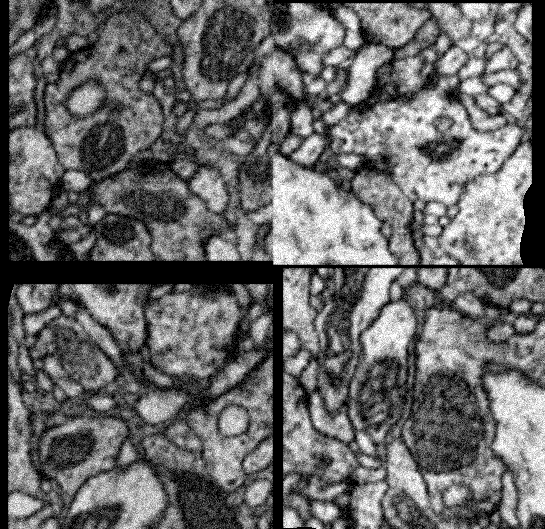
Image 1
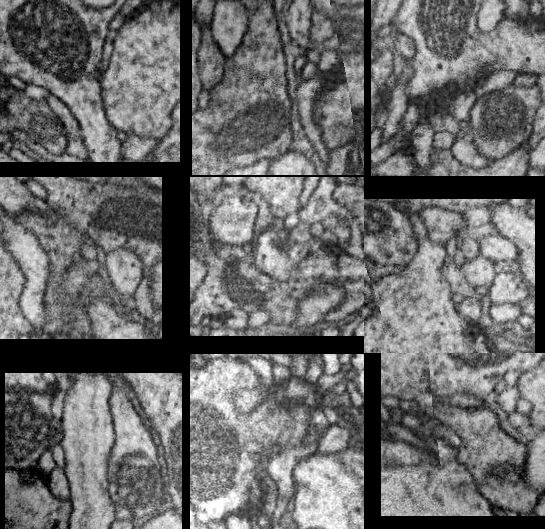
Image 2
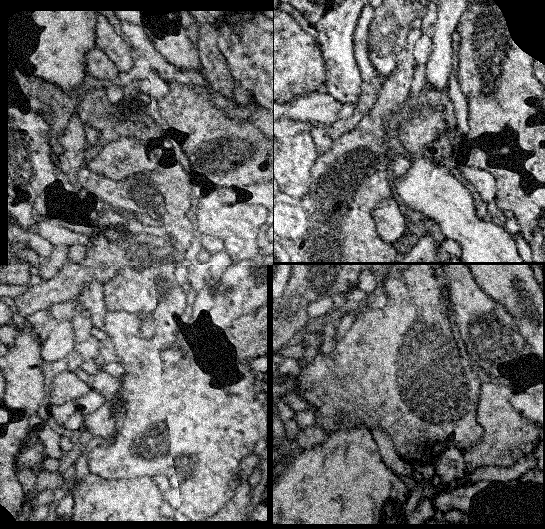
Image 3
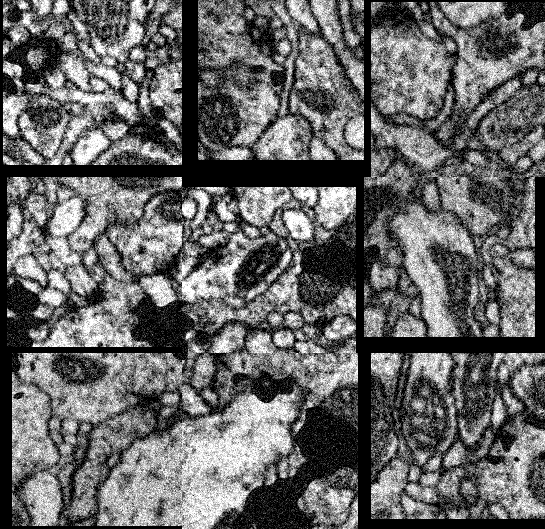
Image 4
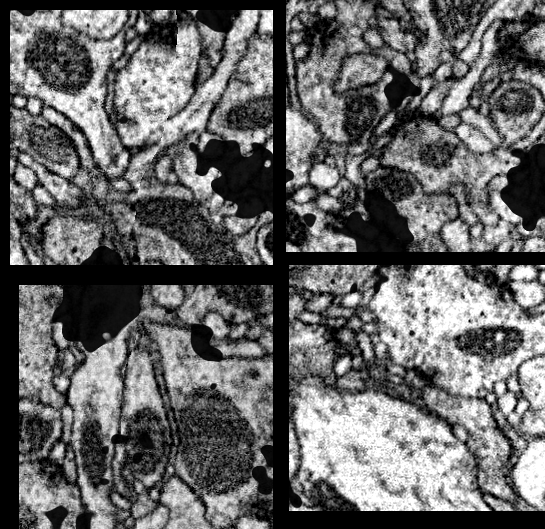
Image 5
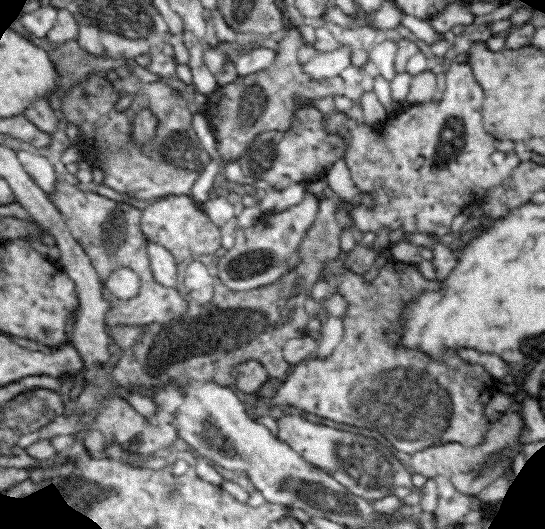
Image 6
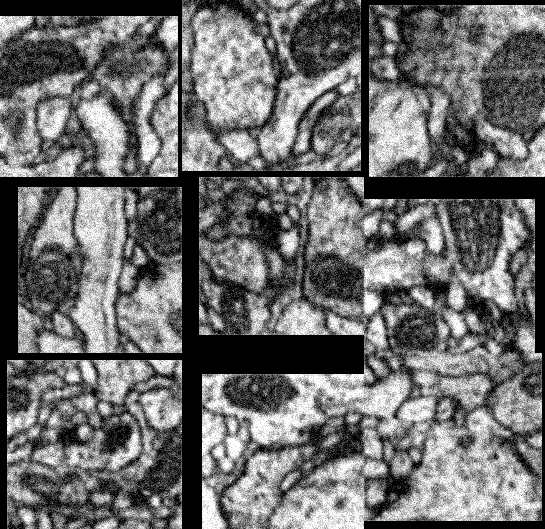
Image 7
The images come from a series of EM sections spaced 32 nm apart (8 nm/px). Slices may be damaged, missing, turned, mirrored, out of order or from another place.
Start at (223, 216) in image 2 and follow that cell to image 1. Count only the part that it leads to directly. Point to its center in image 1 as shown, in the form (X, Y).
(255, 496)

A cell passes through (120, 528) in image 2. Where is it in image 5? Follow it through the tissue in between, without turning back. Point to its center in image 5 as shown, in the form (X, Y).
(145, 506)

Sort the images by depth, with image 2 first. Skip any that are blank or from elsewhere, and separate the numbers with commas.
2, 7, 3, 5, 6, 4, 1

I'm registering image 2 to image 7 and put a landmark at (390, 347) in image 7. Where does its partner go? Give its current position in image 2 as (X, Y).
(531, 130)

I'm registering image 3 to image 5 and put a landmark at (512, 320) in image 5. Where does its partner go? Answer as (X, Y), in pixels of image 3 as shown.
(129, 433)

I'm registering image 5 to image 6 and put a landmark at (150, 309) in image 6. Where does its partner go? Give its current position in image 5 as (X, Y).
(200, 181)

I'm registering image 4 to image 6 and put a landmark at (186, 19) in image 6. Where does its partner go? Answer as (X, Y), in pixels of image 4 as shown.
(83, 71)

